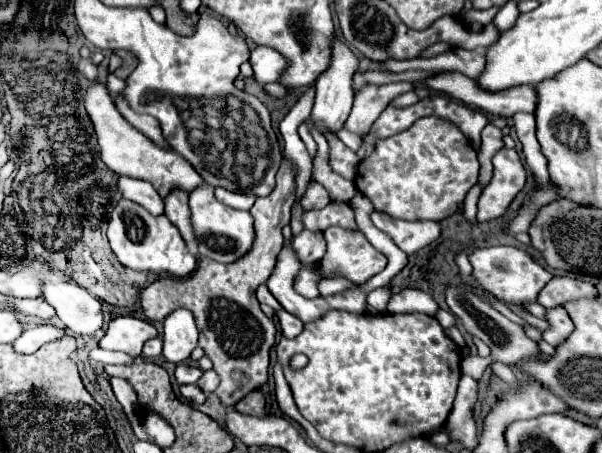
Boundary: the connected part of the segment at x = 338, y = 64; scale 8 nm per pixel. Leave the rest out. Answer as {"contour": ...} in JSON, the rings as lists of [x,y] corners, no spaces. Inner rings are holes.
{"contour":[[[334,38],[334,46],[332,46],[332,62],[328,66],[326,72],[322,72],[322,76],[316,80],[316,96],[314,96],[314,106],[312,106],[312,114],[310,114],[310,122],[314,124],[314,128],[320,134],[336,134],[338,130],[344,128],[346,116],[350,114],[352,102],[354,102],[354,94],[352,94],[352,76],[358,72],[358,58],[354,56],[354,52],[340,42],[338,38]]]}

